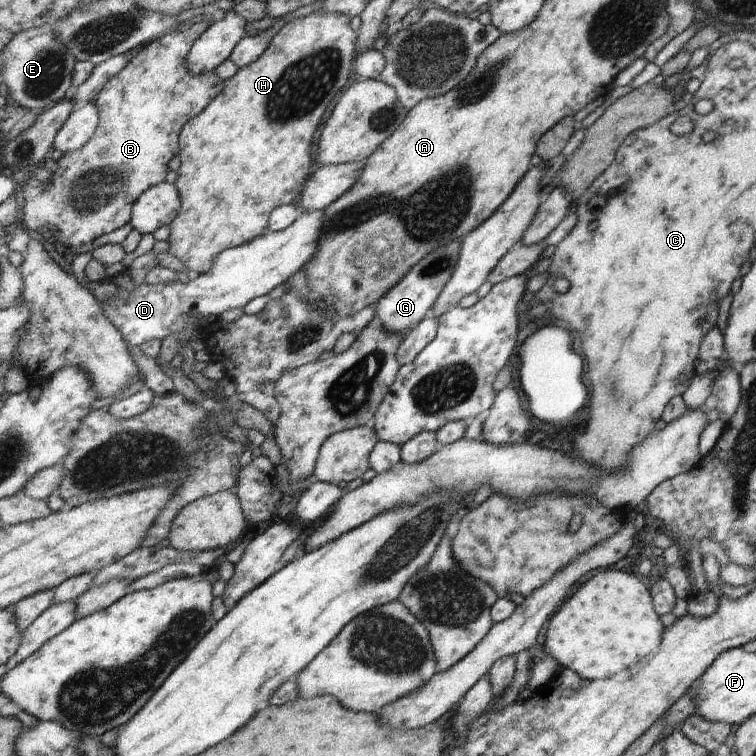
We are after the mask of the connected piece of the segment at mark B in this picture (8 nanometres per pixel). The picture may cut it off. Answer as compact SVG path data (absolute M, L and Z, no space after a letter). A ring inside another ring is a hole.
M207 22L195 24L181 23L159 40L155 40L140 50L127 64L127 68L105 84L97 96L95 104L100 111L100 124L94 138L77 152L63 153L58 159L58 167L50 173L46 181L28 175L20 178L26 204L23 222L26 229L39 230L49 227L61 245L69 247L76 255L84 254L97 238L117 231L117 228L131 223L132 211L139 196L165 182L169 174L169 162L179 155L179 136L183 126L201 115L207 106L225 90L226 82L215 72L191 74L187 70L187 56L199 38L210 28Z

